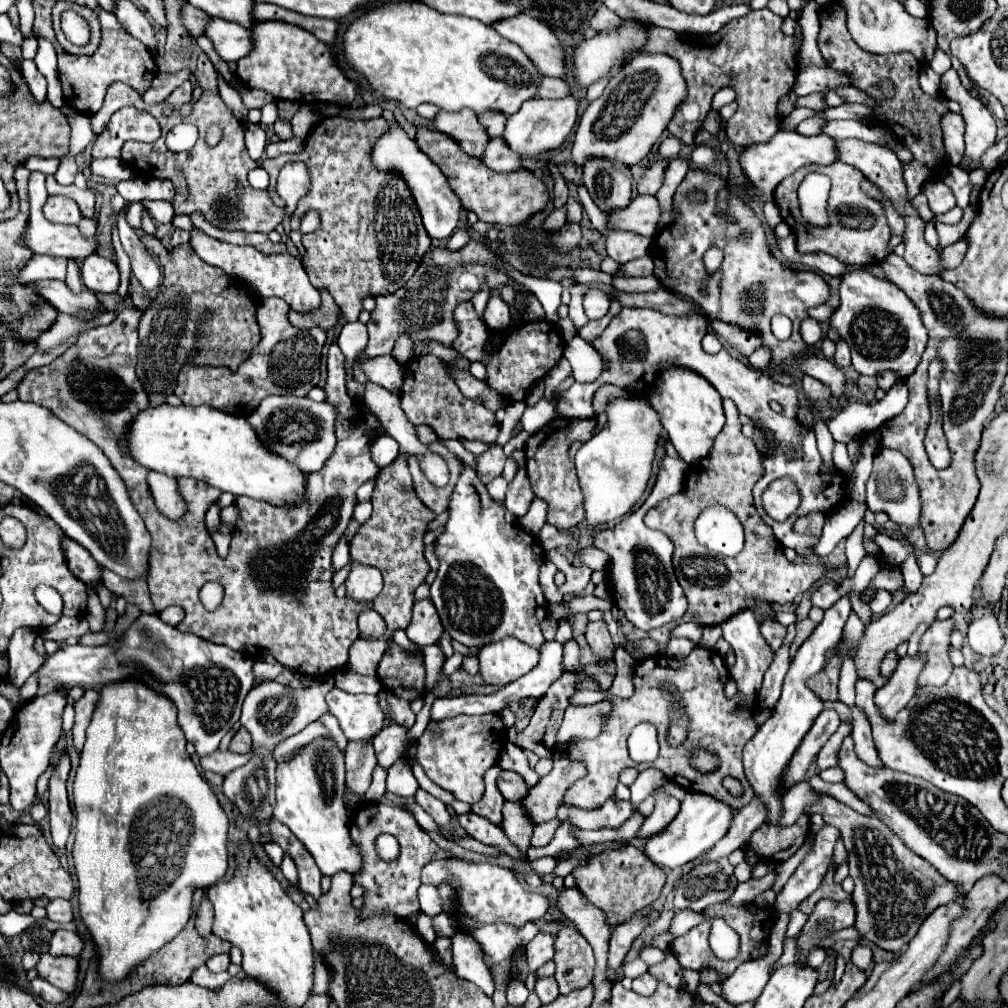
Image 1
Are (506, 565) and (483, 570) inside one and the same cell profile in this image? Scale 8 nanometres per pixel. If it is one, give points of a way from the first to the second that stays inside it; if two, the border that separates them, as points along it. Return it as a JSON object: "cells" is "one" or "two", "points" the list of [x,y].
{"cells":"one","points":[[495,571]]}

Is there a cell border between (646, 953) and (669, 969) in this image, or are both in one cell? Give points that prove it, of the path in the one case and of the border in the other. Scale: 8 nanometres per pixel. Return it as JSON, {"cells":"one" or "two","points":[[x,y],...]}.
{"cells":"two","points":[[651,967],[665,960],[664,951]]}

